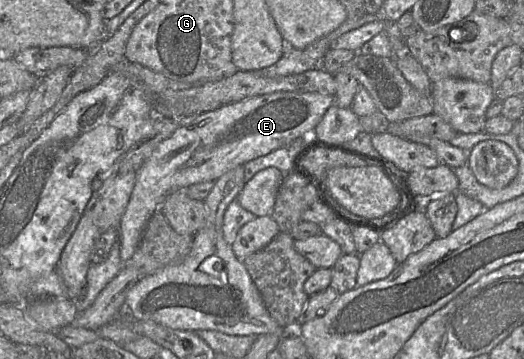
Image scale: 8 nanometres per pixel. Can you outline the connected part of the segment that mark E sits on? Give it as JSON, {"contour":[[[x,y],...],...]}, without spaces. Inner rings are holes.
{"contour":[[[277,91],[222,105],[200,114],[189,125],[180,126],[158,145],[137,174],[130,200],[117,228],[120,233],[120,257],[123,263],[132,259],[147,223],[171,192],[186,189],[201,182],[216,181],[229,170],[310,134],[334,102],[334,96],[320,92]]]}

